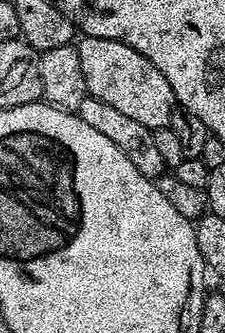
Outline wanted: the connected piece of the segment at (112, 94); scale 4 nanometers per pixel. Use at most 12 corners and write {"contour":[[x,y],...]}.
{"contour":[[81,36],[88,96],[153,131],[178,102],[134,47]]}

